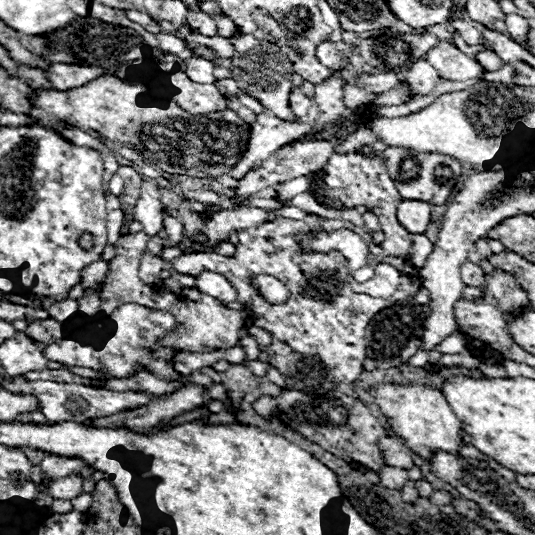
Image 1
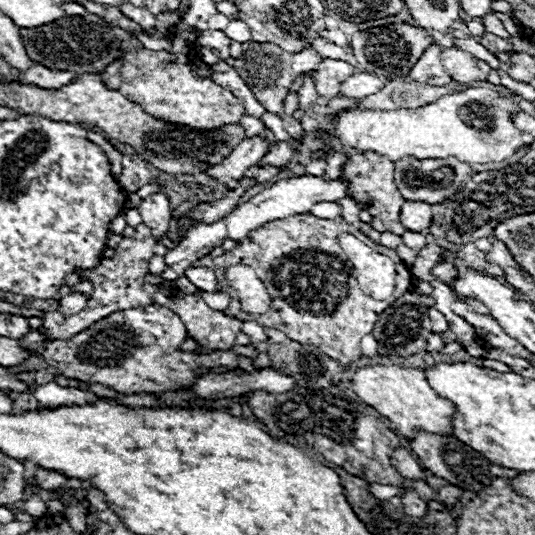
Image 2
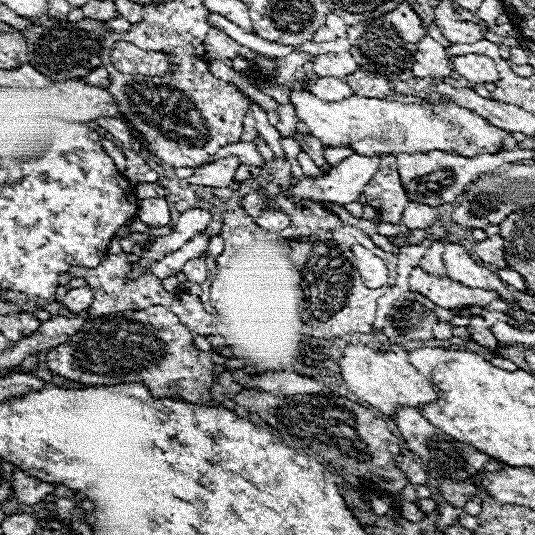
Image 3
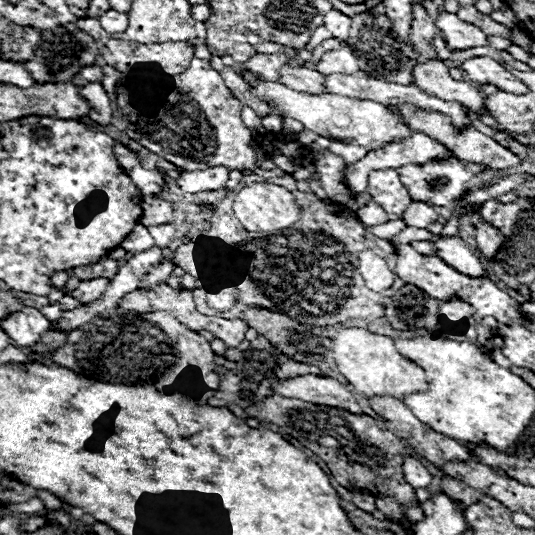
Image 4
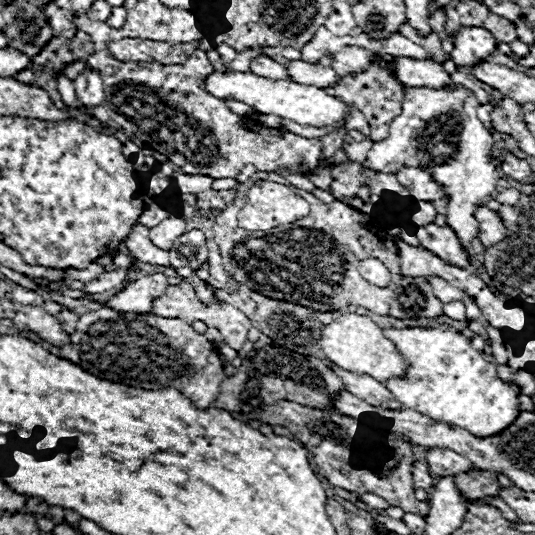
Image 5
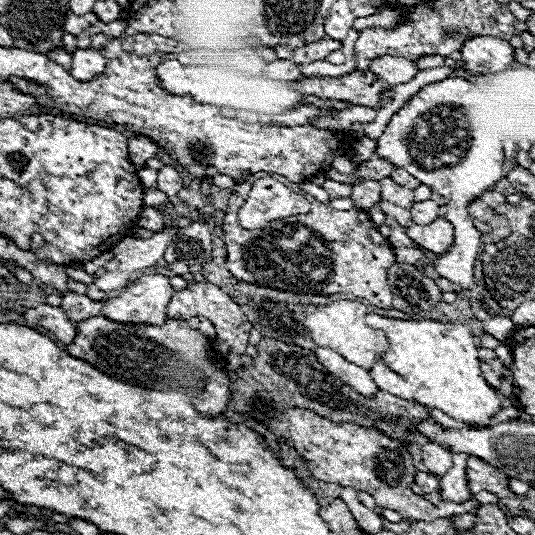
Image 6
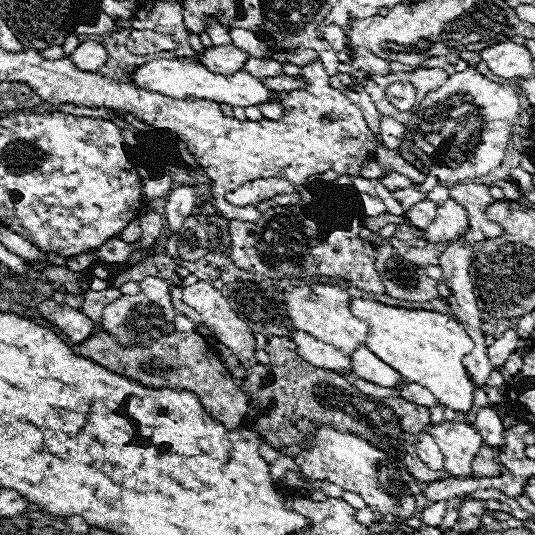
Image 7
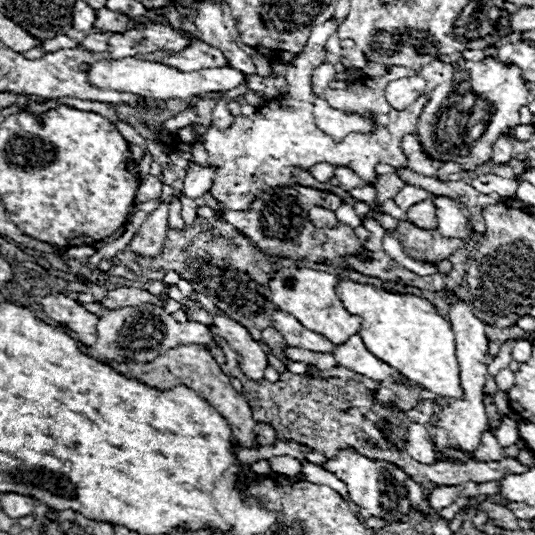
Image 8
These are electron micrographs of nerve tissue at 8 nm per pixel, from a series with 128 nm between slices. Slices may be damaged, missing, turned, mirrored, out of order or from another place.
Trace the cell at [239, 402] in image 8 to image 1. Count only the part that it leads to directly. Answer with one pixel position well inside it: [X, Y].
[120, 346]

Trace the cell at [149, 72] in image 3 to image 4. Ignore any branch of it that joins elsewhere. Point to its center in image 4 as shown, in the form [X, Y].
[165, 58]

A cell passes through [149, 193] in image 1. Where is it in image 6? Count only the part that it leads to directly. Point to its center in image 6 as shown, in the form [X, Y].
[152, 219]

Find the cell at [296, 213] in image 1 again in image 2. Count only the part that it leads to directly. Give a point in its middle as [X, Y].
[324, 210]

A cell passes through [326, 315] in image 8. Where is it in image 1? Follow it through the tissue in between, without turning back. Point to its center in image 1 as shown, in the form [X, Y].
[422, 415]

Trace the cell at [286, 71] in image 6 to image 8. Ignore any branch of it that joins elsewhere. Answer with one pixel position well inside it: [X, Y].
[209, 18]

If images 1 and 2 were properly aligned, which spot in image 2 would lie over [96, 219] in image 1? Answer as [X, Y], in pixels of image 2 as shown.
[96, 219]

